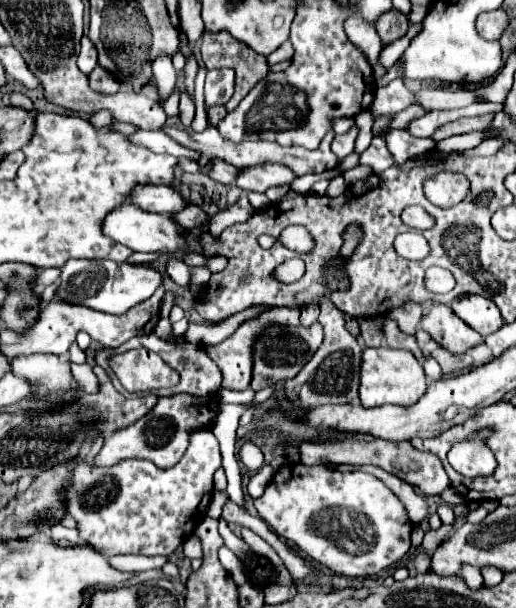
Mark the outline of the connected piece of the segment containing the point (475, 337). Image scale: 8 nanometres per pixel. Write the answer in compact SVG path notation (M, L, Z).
M434 303L432 309L422 317L420 325L444 349L452 353L464 353L468 347L482 341L482 337L450 308L442 303Z

